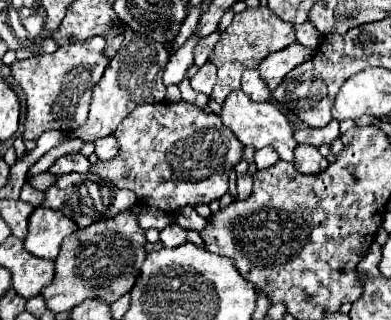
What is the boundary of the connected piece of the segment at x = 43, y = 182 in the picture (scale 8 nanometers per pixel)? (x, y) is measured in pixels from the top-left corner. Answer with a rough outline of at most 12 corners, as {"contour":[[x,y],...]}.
{"contour":[[52,173],[28,179],[34,189],[46,191],[54,181]]}

